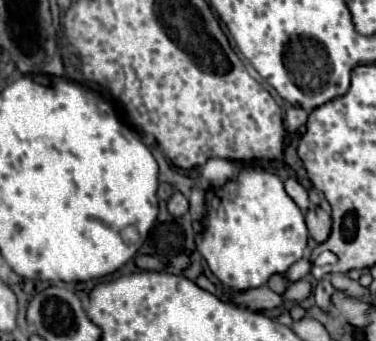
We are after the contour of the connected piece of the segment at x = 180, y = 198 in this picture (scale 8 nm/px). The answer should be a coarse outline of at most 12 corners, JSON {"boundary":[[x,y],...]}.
{"boundary":[[175,191],[167,201],[171,215],[181,217],[189,211],[189,201]]}

